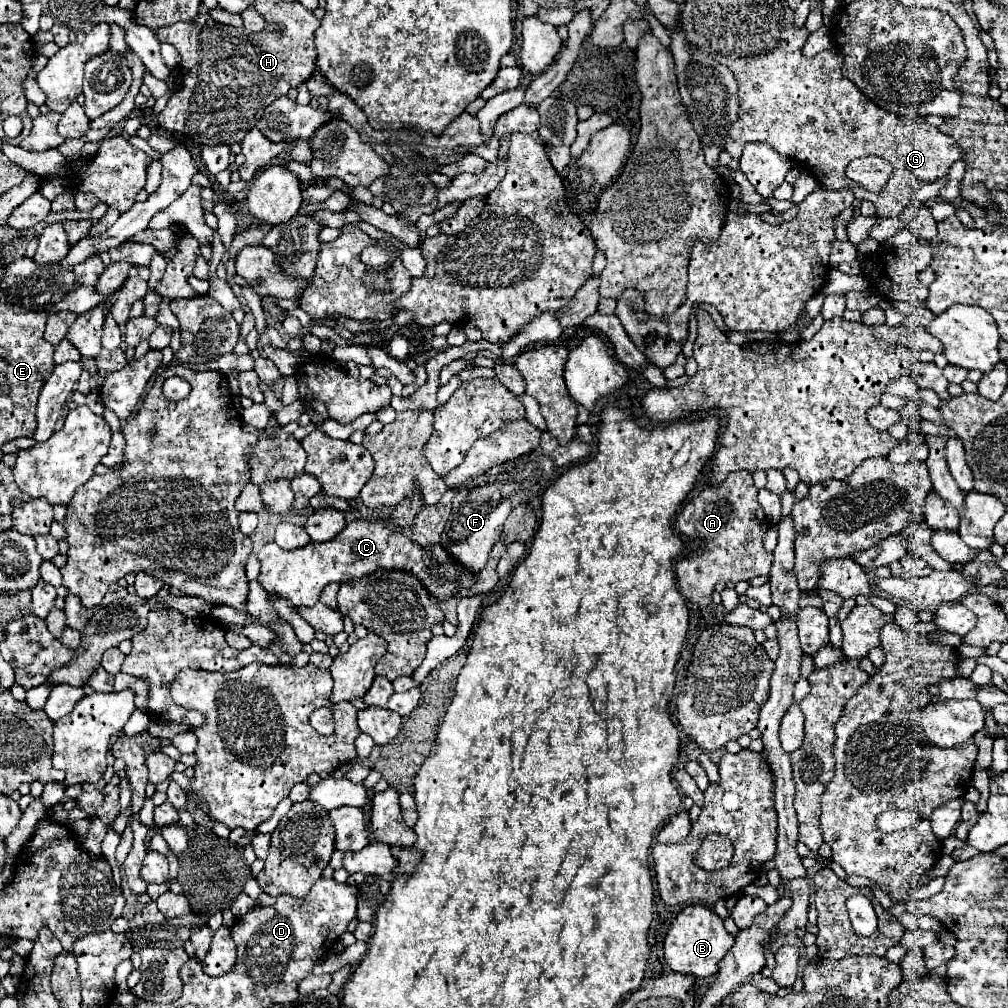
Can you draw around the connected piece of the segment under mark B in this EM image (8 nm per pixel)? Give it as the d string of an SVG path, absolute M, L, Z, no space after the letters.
M690 905L676 917L664 939L664 959L668 967L676 973L704 979L718 973L718 963L728 955L732 945L734 937L724 929L722 919L714 911L704 905Z

